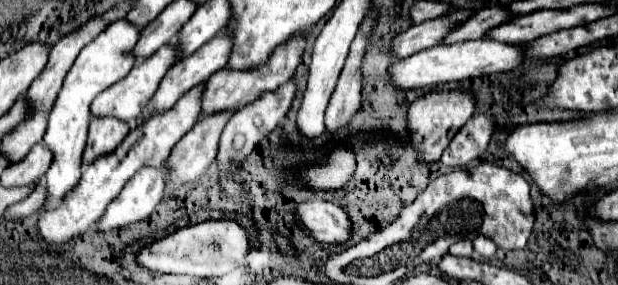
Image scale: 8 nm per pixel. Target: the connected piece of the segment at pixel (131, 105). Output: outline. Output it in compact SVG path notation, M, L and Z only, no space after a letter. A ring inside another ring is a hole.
M169 42L163 48L159 48L159 52L155 52L153 56L137 62L135 68L123 80L115 82L111 88L107 88L105 92L97 96L97 100L91 106L91 114L93 116L115 116L131 124L131 120L135 120L135 116L139 116L139 112L147 108L147 100L151 100L151 96L155 94L155 88L159 88L159 80L163 80L163 76L167 74L167 68L175 66L175 52L171 52L175 44L177 42Z

